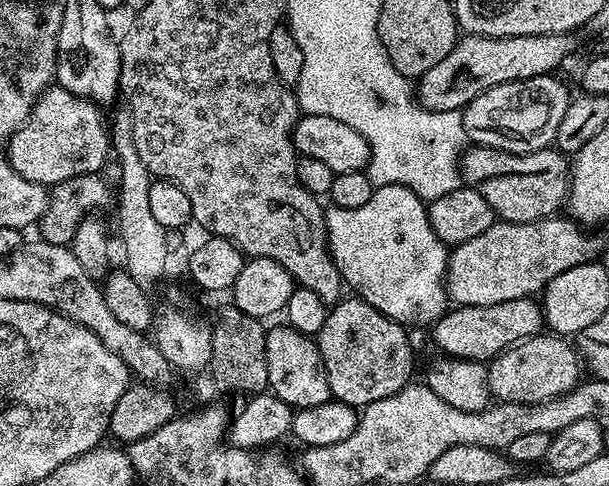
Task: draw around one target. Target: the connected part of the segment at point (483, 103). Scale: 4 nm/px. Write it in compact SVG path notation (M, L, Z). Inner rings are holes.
M544 75L501 83L477 95L462 109L468 138L484 149L500 149L506 153L532 153L555 145L557 127L571 101L572 94L558 81L558 76Z

